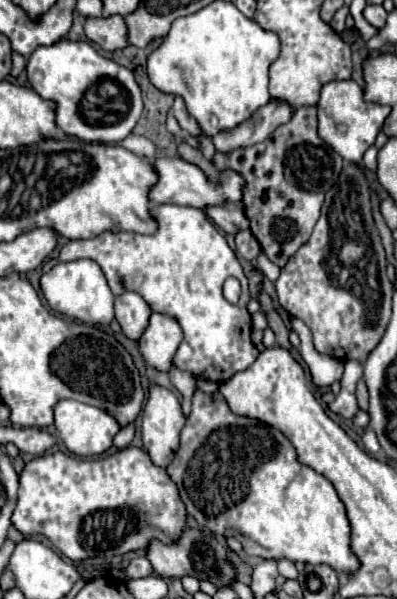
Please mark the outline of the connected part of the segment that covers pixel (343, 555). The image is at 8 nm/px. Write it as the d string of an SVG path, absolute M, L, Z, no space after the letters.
M214 396L212 404L192 406L192 414L180 434L180 446L166 466L166 472L176 482L180 498L192 518L214 534L234 536L248 556L268 560L292 560L304 564L328 564L340 576L360 568L358 556L350 550L350 522L346 508L338 498L332 482L298 460L292 442L276 428L234 414L226 400Z

